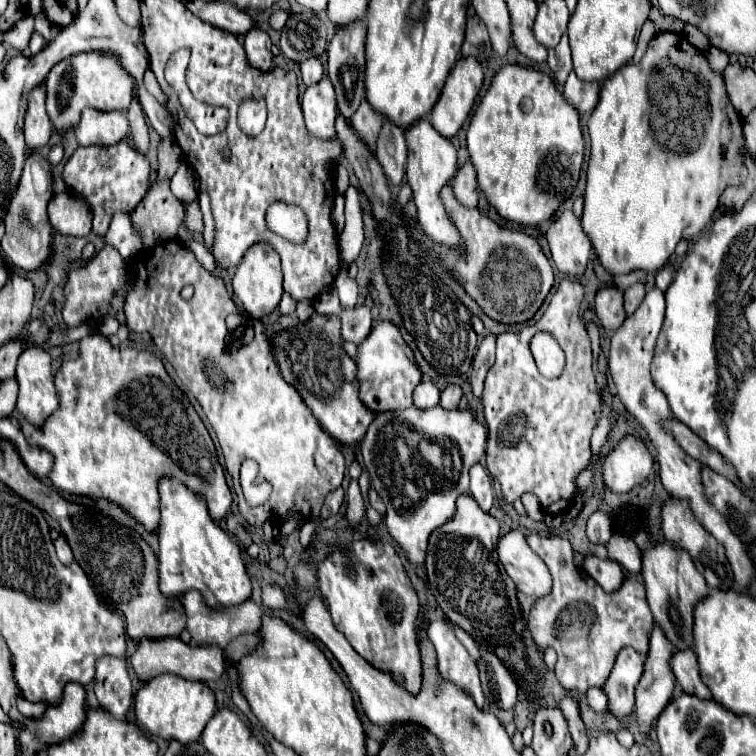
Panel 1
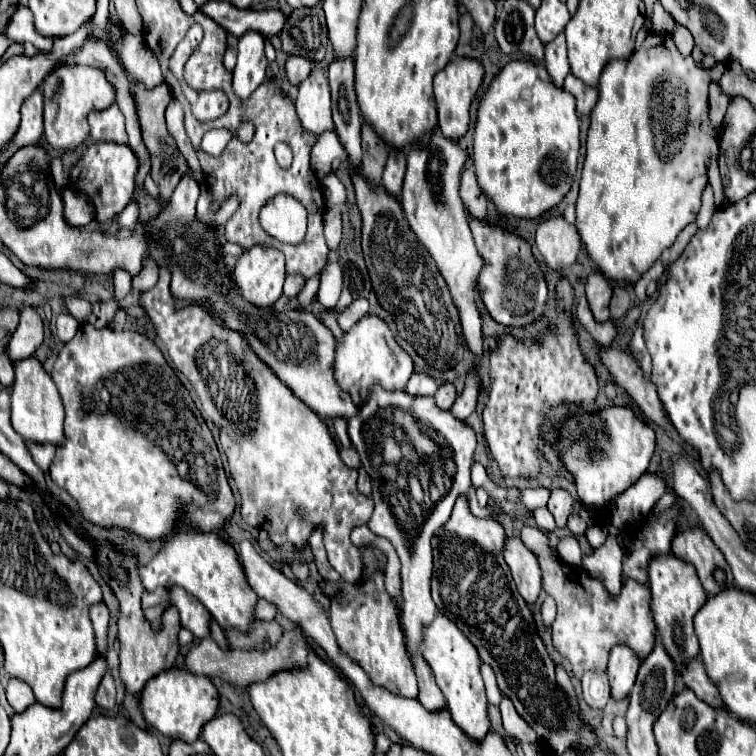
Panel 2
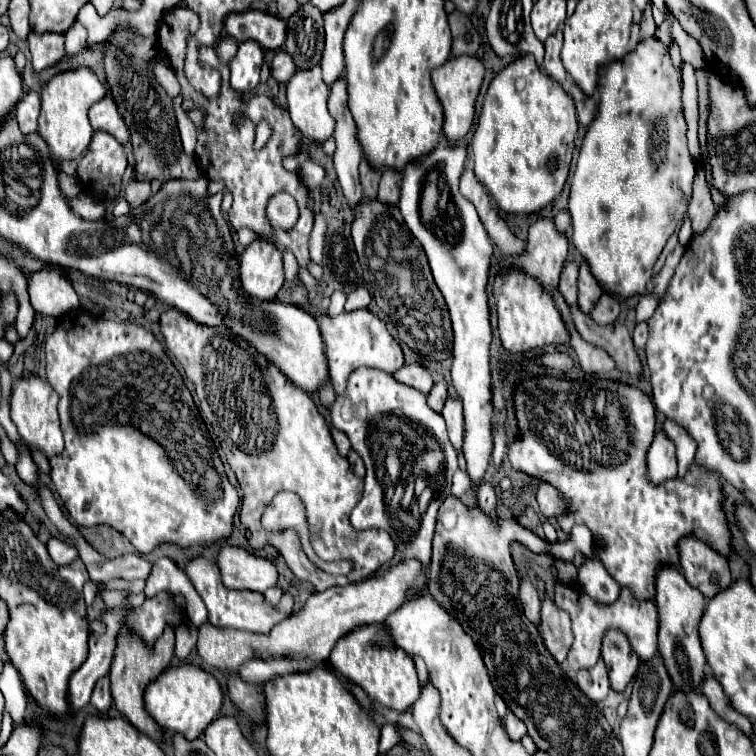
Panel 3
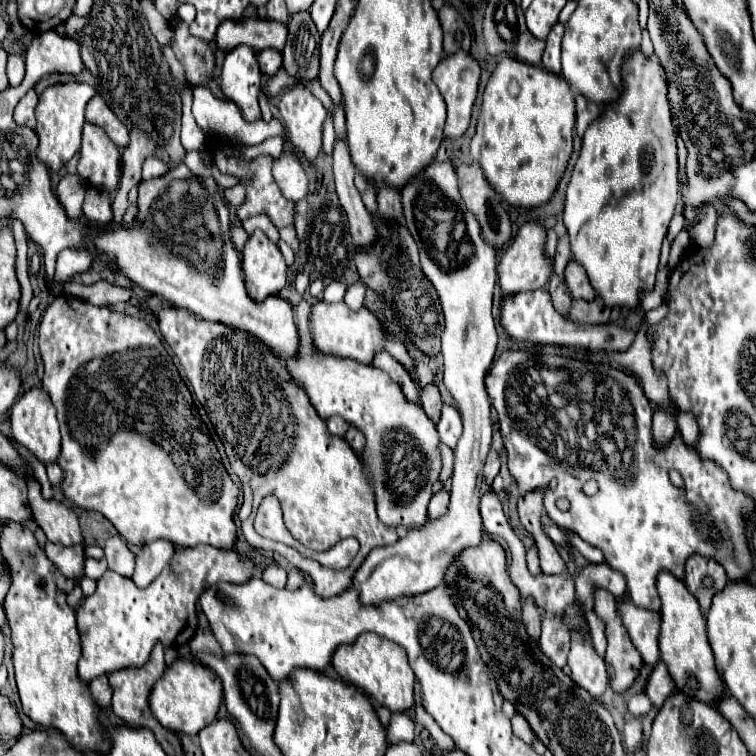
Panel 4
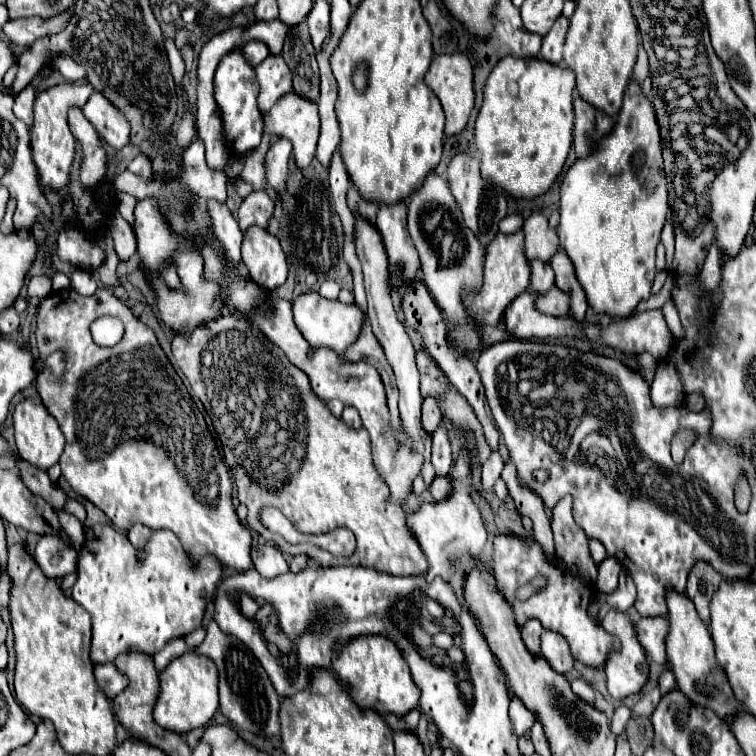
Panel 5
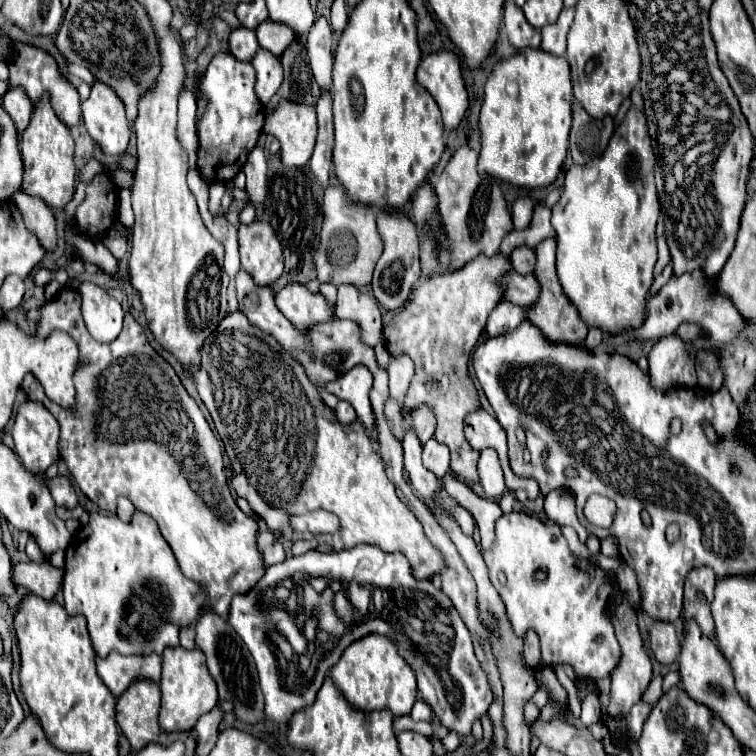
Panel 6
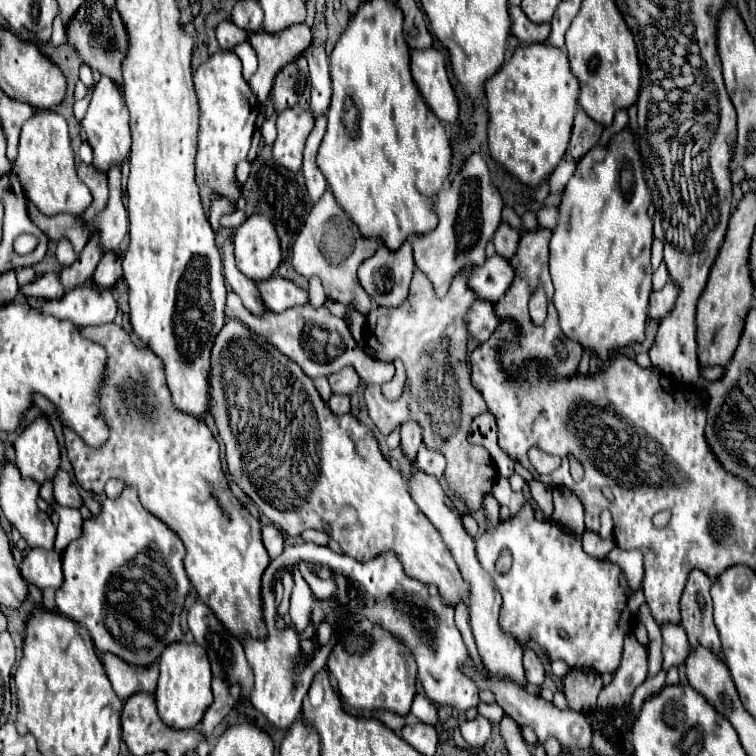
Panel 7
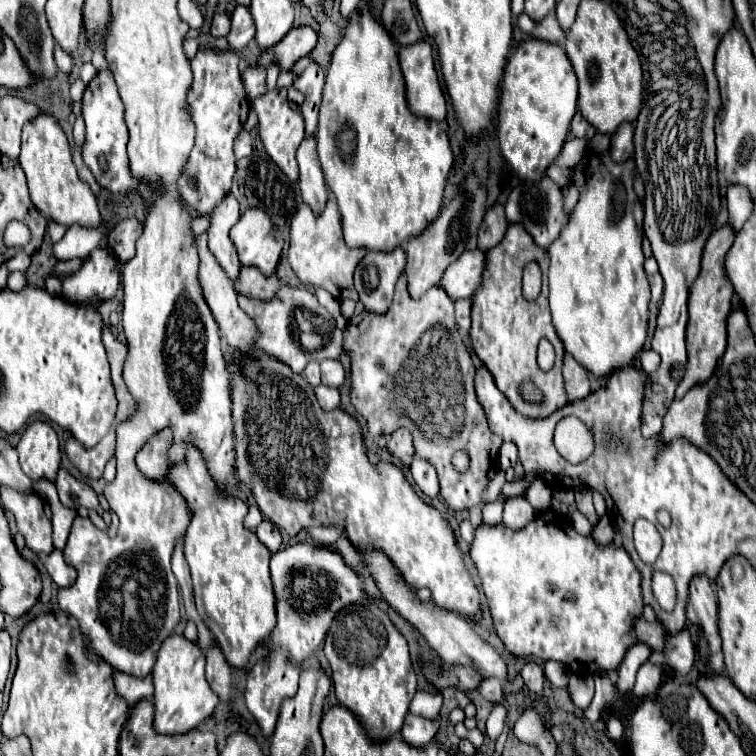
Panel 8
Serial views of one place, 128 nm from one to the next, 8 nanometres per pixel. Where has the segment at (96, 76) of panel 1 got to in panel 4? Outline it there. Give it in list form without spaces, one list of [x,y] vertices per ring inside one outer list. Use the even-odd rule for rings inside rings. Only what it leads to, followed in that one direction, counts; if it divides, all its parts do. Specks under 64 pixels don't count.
[[[80,82],[54,84],[40,94],[40,100],[36,106],[36,118],[38,118],[36,134],[40,138],[36,156],[42,164],[46,164],[48,170],[58,172],[80,150],[80,142],[82,142],[80,126],[84,124],[84,108],[94,94],[96,90],[92,86],[80,84]]]

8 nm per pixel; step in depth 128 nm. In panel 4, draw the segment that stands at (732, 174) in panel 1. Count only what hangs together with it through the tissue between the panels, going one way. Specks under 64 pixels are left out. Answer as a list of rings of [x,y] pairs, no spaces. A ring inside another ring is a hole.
[[[634,50],[622,66],[622,80],[626,90],[620,100],[608,104],[606,112],[584,132],[582,150],[566,188],[564,226],[570,236],[572,256],[584,266],[596,296],[600,296],[606,306],[636,308],[640,304],[640,292],[650,290],[650,284],[656,282],[660,246],[680,198],[680,176],[674,124],[670,118],[666,80],[660,62],[656,58],[648,60],[640,50]]]

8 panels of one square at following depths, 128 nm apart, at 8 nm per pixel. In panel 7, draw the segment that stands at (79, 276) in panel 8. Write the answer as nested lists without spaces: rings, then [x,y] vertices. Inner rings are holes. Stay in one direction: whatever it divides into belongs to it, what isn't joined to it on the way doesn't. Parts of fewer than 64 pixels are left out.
[[[106,252],[104,258],[100,260],[94,280],[98,288],[112,288],[118,280],[122,278],[122,266],[120,266],[120,256],[114,252]]]

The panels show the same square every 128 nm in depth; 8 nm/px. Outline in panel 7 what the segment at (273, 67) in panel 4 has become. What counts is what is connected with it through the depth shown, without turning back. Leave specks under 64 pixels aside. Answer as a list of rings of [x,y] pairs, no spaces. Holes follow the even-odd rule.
[[[228,20],[220,22],[216,26],[216,38],[218,38],[218,44],[222,50],[232,50],[236,44],[246,40],[244,32],[240,32],[240,28],[236,28],[236,24],[232,24]]]

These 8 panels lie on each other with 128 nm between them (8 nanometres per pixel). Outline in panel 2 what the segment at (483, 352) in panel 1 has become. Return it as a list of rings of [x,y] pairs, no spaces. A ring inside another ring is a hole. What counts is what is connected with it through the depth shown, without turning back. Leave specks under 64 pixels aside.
[[[468,372],[468,376],[466,376],[466,388],[464,388],[464,392],[456,398],[456,402],[450,408],[450,414],[456,420],[464,422],[474,412],[476,402],[478,402],[478,382],[480,382],[478,374],[476,372]]]

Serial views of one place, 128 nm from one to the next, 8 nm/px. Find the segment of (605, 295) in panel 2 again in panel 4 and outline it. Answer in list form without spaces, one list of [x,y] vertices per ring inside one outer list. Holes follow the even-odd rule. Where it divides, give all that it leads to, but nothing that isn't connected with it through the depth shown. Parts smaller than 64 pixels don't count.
[[[576,260],[568,262],[568,266],[564,270],[564,280],[566,280],[566,286],[568,286],[572,298],[582,298],[588,302],[592,302],[596,298],[596,292],[592,288],[592,284],[588,282],[586,272],[582,270],[582,266]]]

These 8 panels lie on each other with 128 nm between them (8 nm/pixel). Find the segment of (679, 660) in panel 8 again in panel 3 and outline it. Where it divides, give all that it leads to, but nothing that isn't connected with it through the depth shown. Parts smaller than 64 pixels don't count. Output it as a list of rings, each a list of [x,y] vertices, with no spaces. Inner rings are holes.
[[[556,584],[556,604],[560,608],[570,612],[572,620],[572,632],[574,632],[574,644],[568,652],[568,664],[572,670],[582,670],[582,668],[592,668],[600,656],[600,646],[602,646],[602,634],[608,628],[620,628],[632,648],[636,648],[636,654],[640,656],[642,662],[648,662],[654,658],[658,652],[658,612],[654,602],[638,602],[628,588],[622,588],[620,596],[612,604],[598,604],[590,596],[586,596],[578,586],[568,586],[568,584]]]

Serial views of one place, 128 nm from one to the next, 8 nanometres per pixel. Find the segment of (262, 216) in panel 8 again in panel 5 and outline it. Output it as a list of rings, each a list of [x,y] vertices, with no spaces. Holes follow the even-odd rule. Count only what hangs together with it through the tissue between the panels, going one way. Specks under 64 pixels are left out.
[[[250,226],[244,232],[242,262],[246,264],[252,282],[268,292],[286,282],[286,254],[278,238],[272,236],[266,228]]]

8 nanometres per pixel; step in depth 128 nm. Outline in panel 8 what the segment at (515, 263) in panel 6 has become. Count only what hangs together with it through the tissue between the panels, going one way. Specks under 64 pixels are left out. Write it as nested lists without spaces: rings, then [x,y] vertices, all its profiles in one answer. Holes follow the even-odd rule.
[[[494,204],[492,208],[488,208],[488,212],[484,214],[484,222],[478,228],[478,248],[486,250],[490,246],[496,246],[496,242],[502,240],[506,226],[508,220],[504,216],[504,206]]]

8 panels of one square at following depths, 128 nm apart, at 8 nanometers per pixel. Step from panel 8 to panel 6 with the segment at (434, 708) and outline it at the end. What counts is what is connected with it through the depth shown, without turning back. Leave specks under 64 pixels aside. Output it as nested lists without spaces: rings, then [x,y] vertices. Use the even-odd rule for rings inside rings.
[[[418,700],[414,704],[410,716],[412,716],[412,720],[426,720],[426,722],[430,722],[432,720],[432,710],[430,710],[430,706],[424,700]]]

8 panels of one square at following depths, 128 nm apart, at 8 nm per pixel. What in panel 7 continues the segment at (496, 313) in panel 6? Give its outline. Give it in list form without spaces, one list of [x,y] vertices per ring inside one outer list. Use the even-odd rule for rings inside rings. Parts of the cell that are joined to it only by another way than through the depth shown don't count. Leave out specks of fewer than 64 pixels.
[[[474,300],[464,316],[464,322],[470,336],[476,338],[480,344],[488,340],[500,324],[500,320],[496,320],[496,316],[492,314],[492,302],[486,300]]]

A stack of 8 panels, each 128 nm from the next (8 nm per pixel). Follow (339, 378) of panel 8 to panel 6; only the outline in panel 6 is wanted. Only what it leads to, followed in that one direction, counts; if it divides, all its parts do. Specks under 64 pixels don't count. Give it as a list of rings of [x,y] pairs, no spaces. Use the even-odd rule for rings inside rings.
[[[356,366],[348,374],[340,376],[340,380],[326,384],[326,390],[332,392],[338,400],[346,400],[354,406],[360,422],[368,430],[374,428],[374,416],[372,416],[372,406],[368,398],[370,388],[372,388],[372,374],[364,366]]]

